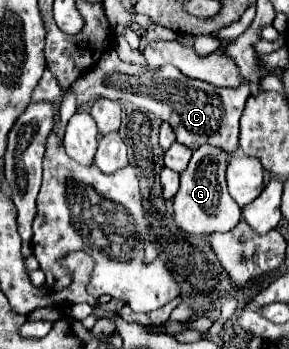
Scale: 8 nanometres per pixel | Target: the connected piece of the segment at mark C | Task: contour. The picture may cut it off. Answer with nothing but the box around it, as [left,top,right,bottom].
[76,44,250,152]

